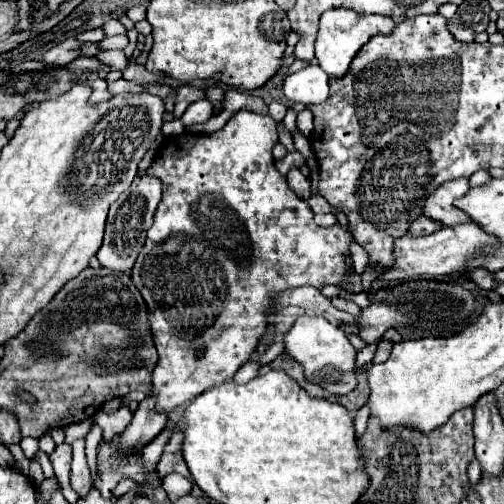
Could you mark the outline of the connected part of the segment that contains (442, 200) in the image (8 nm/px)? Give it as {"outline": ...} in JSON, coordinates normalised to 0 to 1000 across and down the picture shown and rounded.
{"outline":[[[903,355],[879,363],[863,383],[847,387],[839,407],[839,427],[883,450],[895,450],[903,442],[927,442],[931,431],[907,411],[899,411],[899,399],[907,391],[919,391],[927,379],[931,379],[927,355]]]}

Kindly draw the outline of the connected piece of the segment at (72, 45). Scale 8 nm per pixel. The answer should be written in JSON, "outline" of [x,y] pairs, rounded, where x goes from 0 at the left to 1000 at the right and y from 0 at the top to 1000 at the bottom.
{"outline":[[[141,73],[117,89],[109,89],[105,97],[97,97],[85,113],[89,125],[101,125],[101,129],[137,129],[141,121],[149,121],[153,113],[161,109],[161,85]]]}

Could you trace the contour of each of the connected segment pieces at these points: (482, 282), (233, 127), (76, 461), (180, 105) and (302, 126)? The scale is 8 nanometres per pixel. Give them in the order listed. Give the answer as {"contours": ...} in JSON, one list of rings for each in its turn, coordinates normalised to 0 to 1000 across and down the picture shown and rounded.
{"contours":[[[[942,534],[942,538],[935,542],[935,554],[938,554],[938,562],[942,562],[946,569],[954,569],[954,573],[962,573],[962,577],[970,577],[970,573],[978,573],[978,569],[990,565],[962,534]]],[[[470,220],[446,244],[446,252],[427,260],[427,264],[415,264],[415,268],[407,268],[407,264],[359,264],[351,272],[331,272],[319,284],[300,331],[292,335],[292,343],[300,351],[319,355],[323,395],[308,419],[308,438],[304,438],[300,454],[292,458],[292,478],[288,478],[288,486],[272,510],[272,522],[260,538],[260,554],[292,601],[300,669],[304,669],[304,681],[315,696],[315,720],[304,736],[304,772],[300,772],[304,780],[312,780],[312,815],[339,819],[351,808],[387,792],[387,784],[399,784],[399,776],[411,776],[435,760],[462,752],[470,732],[482,720],[490,720],[498,700],[510,692],[514,669],[522,669],[530,657],[530,609],[534,609],[534,581],[538,577],[565,577],[565,573],[597,569],[597,565],[617,565],[617,569],[637,573],[641,565],[673,565],[677,554],[685,550],[681,502],[692,498],[692,482],[700,478],[696,462],[685,450],[677,450],[673,442],[665,442],[661,450],[649,450],[649,454],[625,446],[621,419],[609,407],[609,399],[589,391],[573,375],[565,351],[546,335],[546,315],[538,308],[538,296],[546,292],[546,284],[550,284],[550,244],[542,240],[538,228]]],[[[153,871],[141,879],[145,887],[145,923],[141,923],[141,966],[157,986],[173,982],[185,954],[181,954],[181,935],[169,911],[169,871]]],[[[359,169],[359,173],[351,177],[351,204],[347,204],[347,220],[343,220],[347,236],[355,236],[355,232],[367,224],[367,216],[371,216],[375,204],[405,194],[405,177],[395,177],[395,173],[387,173],[387,169]]],[[[605,214],[589,226],[589,254],[607,272],[621,260],[621,226],[613,216]]]]}

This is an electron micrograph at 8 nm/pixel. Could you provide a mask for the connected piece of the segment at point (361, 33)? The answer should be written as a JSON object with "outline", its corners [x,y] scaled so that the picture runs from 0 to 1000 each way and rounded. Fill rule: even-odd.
{"outline":[[[669,14],[657,22],[645,22],[633,42],[633,65],[625,85],[625,113],[637,129],[637,137],[657,153],[681,153],[708,109],[708,101],[744,69],[772,69],[784,58],[784,42],[776,34],[760,30],[724,30],[696,22],[688,14]]]}

